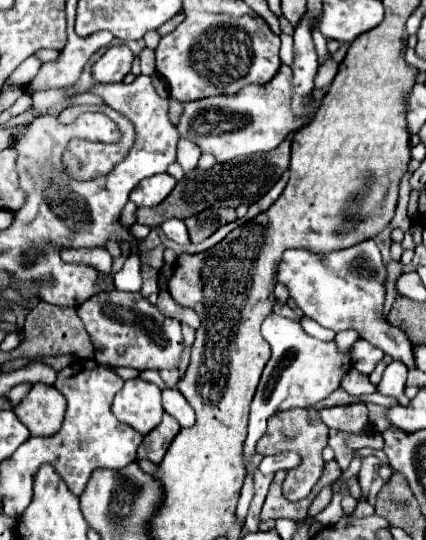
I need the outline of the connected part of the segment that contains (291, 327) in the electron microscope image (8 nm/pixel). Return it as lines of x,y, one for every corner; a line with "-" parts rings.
271,313
261,327
261,333
265,341
271,345
271,359
265,365
265,371
261,375
261,381
257,385
253,403
251,403
251,415
249,415
249,435
243,443
243,457
245,457
245,483
241,489
241,499
237,505
237,519
245,521
245,515
249,511
255,483
253,483
253,457
257,453
257,441
265,435
267,419
275,415
277,411
285,411
291,407
313,407
321,399
325,399
331,391
335,391
341,385
341,379
349,371
351,363
351,349
347,353
341,353
335,341
319,341
311,335
307,335
299,321
281,317

